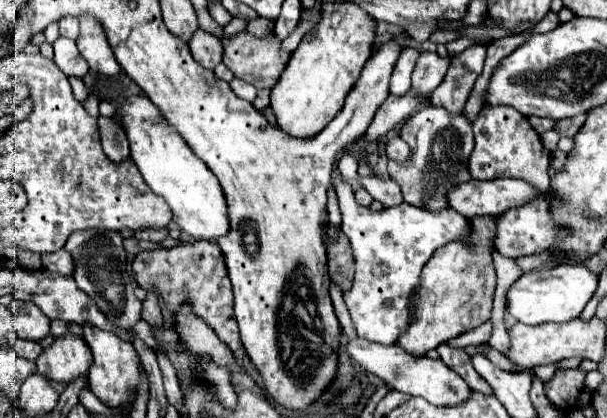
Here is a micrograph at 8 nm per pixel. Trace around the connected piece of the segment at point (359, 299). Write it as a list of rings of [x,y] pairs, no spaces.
[[[335,178],[335,190],[343,212],[341,232],[347,236],[355,258],[353,286],[343,292],[353,326],[357,336],[369,342],[385,346],[395,344],[397,336],[409,326],[411,292],[419,284],[421,268],[439,246],[455,240],[471,244],[471,224],[465,216],[451,208],[437,212],[401,204],[375,212],[359,206],[353,198],[353,188],[341,178]]]

